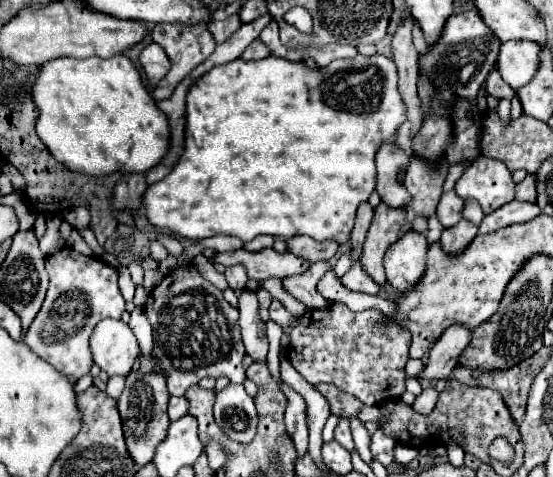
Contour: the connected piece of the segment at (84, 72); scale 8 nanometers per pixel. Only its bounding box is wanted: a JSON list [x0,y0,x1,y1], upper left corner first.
[33,55,169,177]

